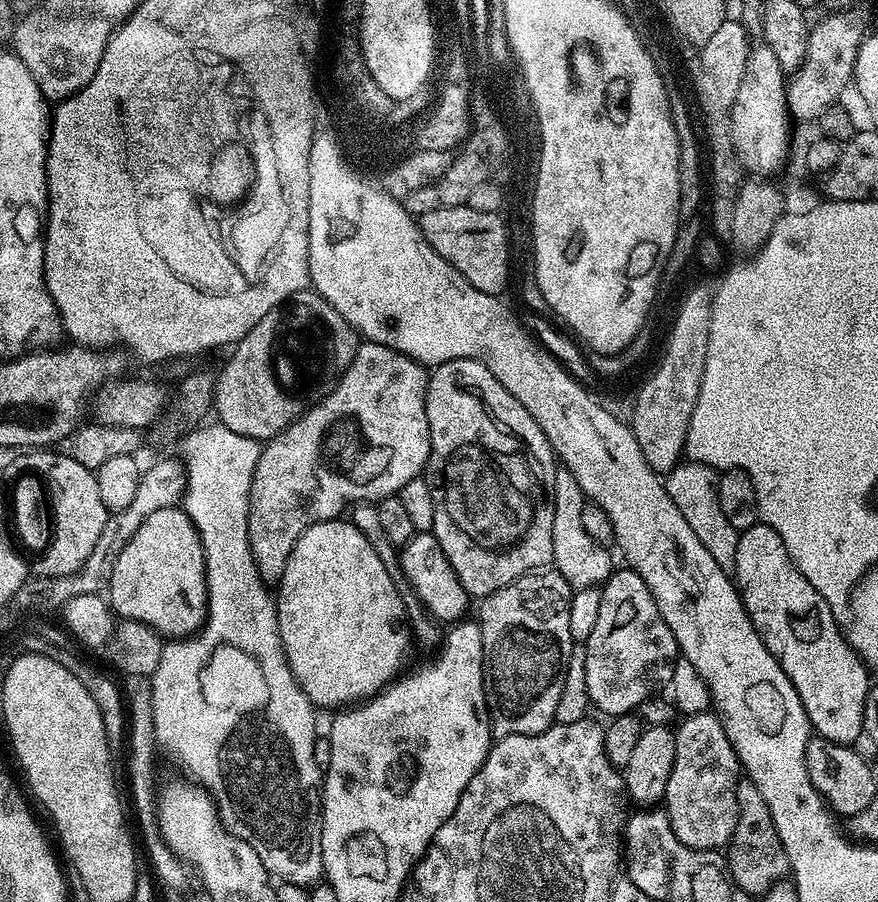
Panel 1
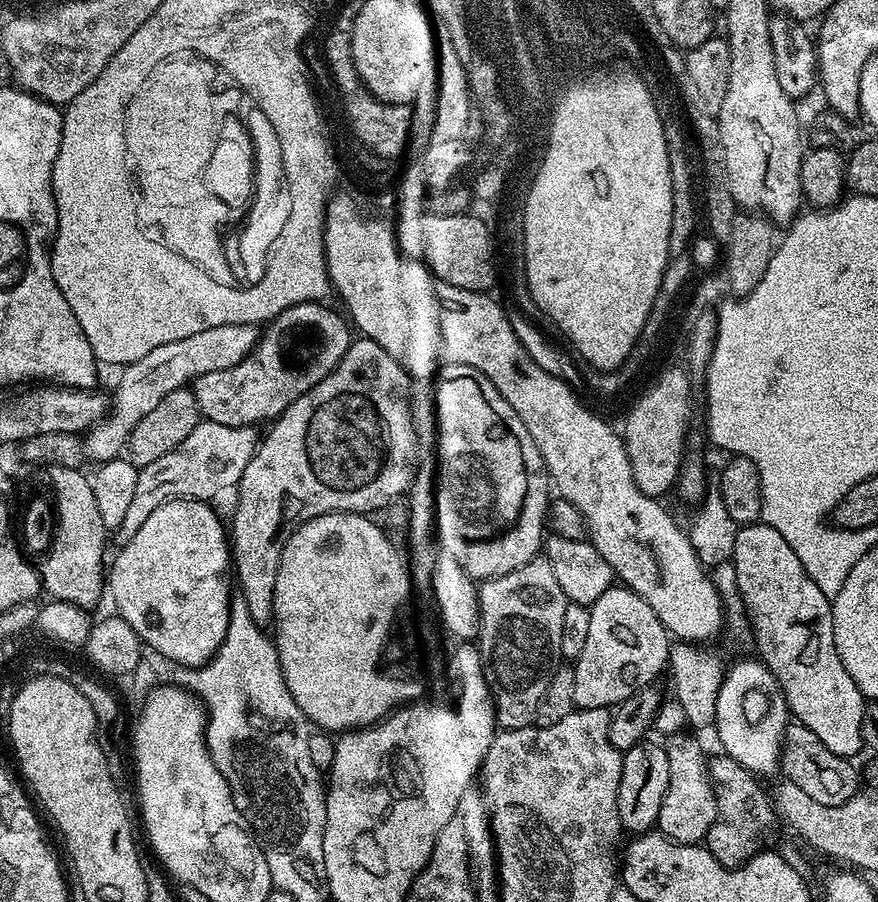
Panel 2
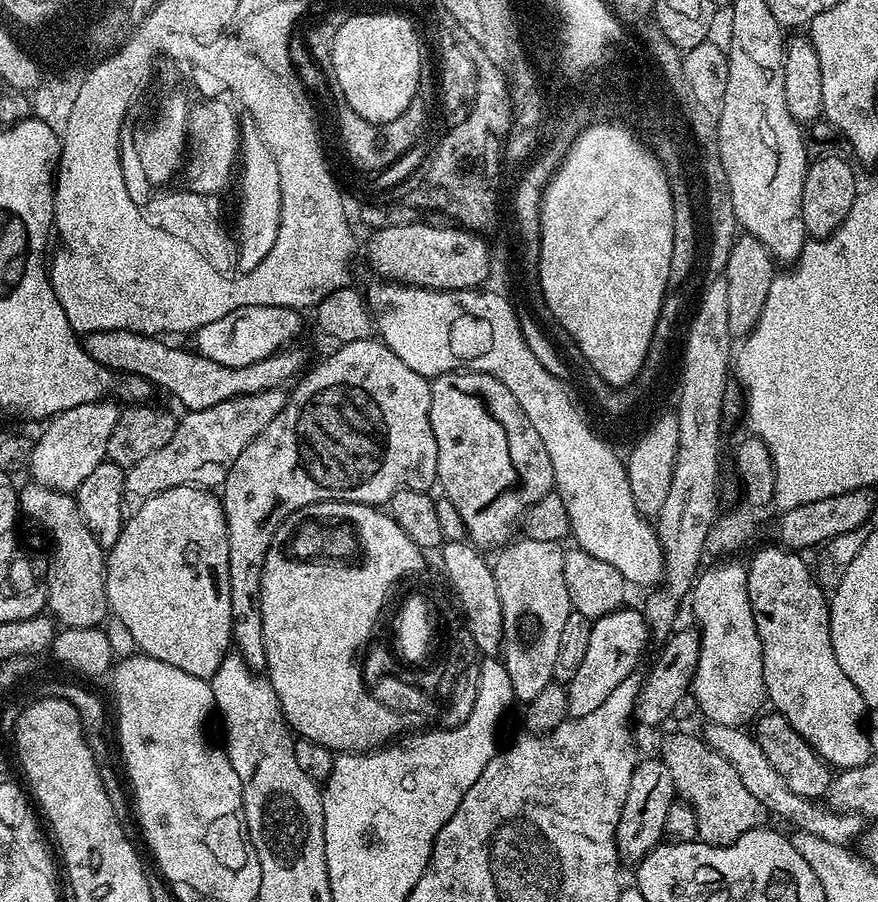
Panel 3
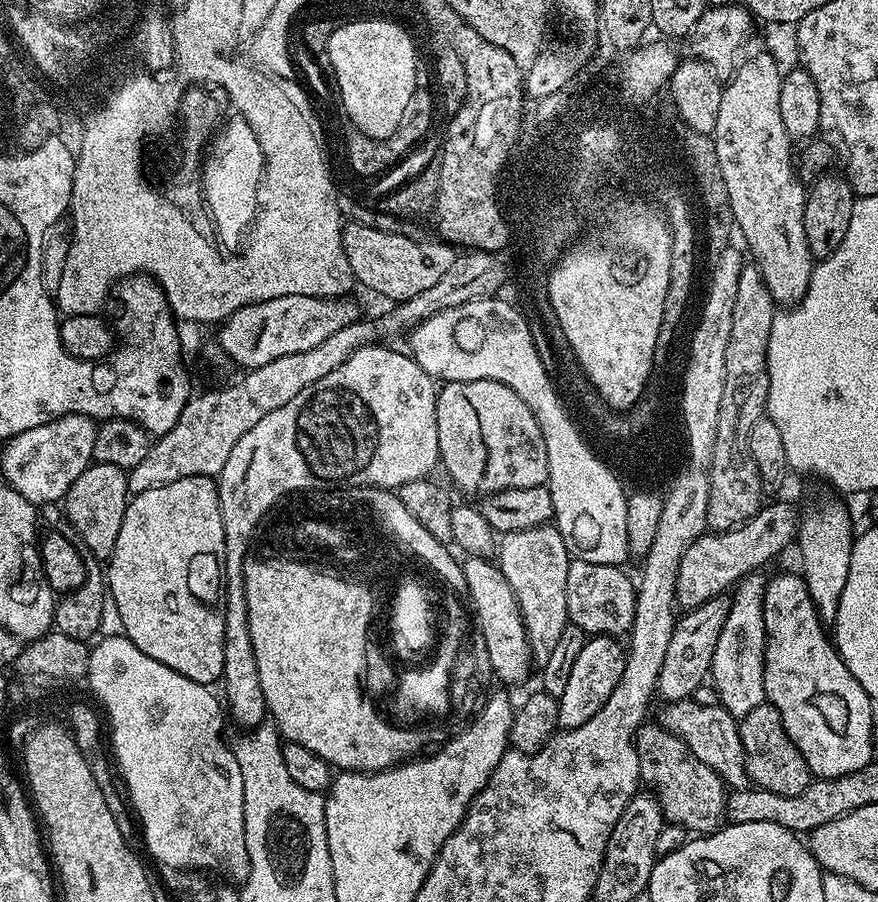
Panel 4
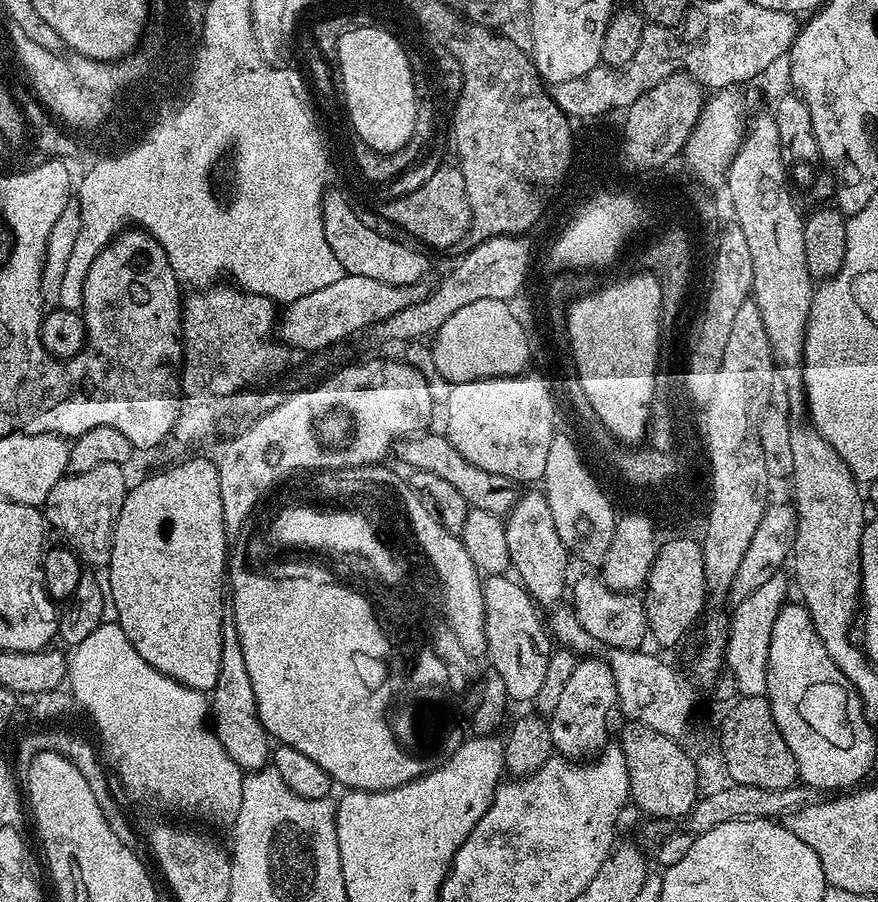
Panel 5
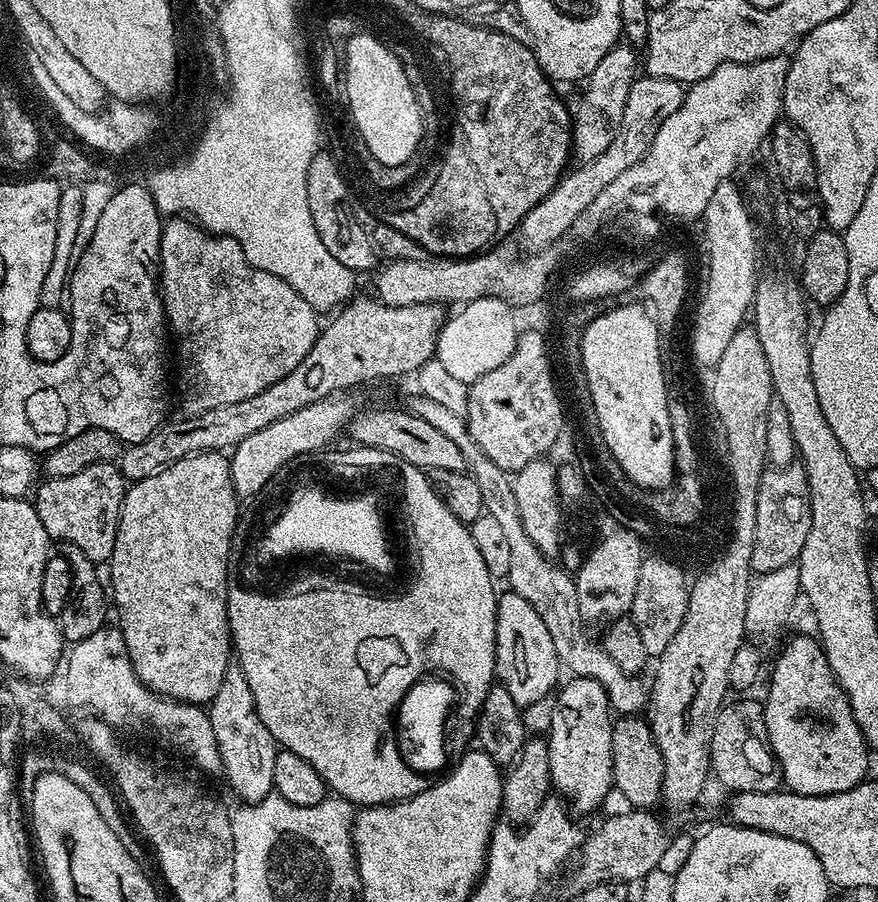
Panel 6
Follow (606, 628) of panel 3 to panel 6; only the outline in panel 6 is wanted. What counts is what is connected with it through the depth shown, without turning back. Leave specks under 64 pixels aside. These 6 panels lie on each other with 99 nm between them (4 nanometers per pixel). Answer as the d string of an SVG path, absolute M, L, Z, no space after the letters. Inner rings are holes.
M572 676L569 681L564 689L561 687L555 693L554 726L547 732L546 739L550 750L552 787L567 801L571 811L579 814L594 811L607 798L608 791L613 791L614 712L608 703L608 695L602 682L581 676Z

